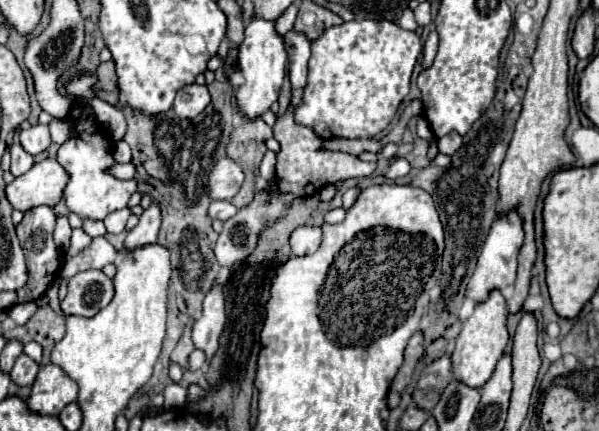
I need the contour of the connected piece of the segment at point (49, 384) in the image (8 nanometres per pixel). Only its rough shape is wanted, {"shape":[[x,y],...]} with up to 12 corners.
{"shape":[[58,365],[40,369],[28,407],[58,415],[78,399],[78,383]]}

